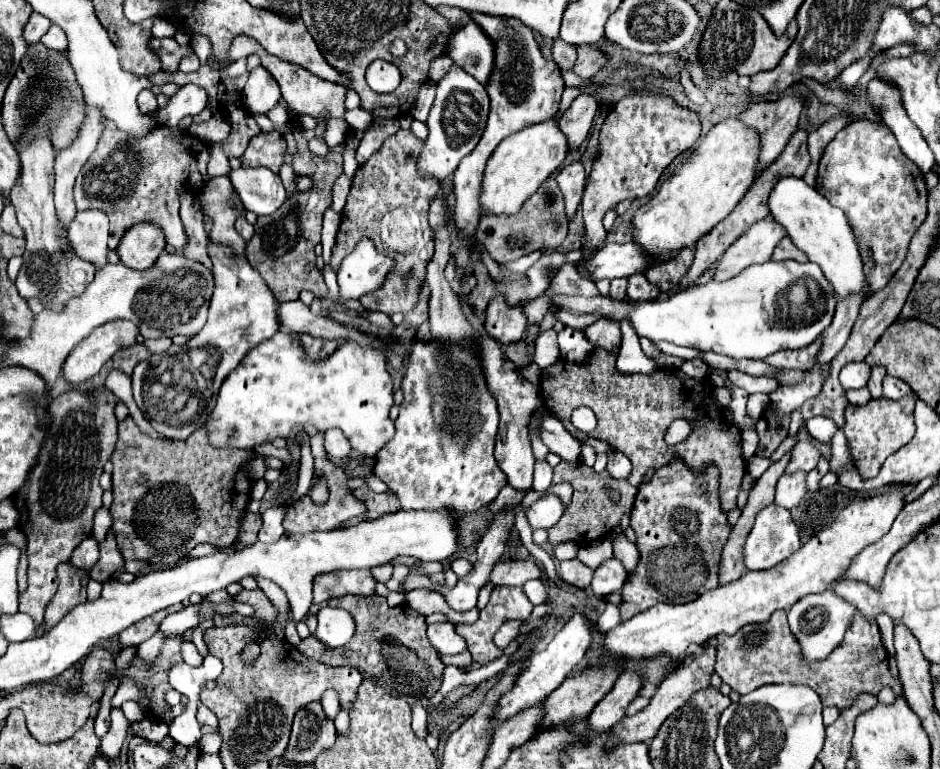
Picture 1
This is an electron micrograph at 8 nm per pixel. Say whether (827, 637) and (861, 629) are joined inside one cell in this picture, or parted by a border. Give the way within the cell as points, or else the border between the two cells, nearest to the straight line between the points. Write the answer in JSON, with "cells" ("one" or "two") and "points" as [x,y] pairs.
{"cells":"two","points":[[813,661],[825,660],[830,655],[830,652],[840,645],[845,633],[852,625],[853,617],[858,612]]}

